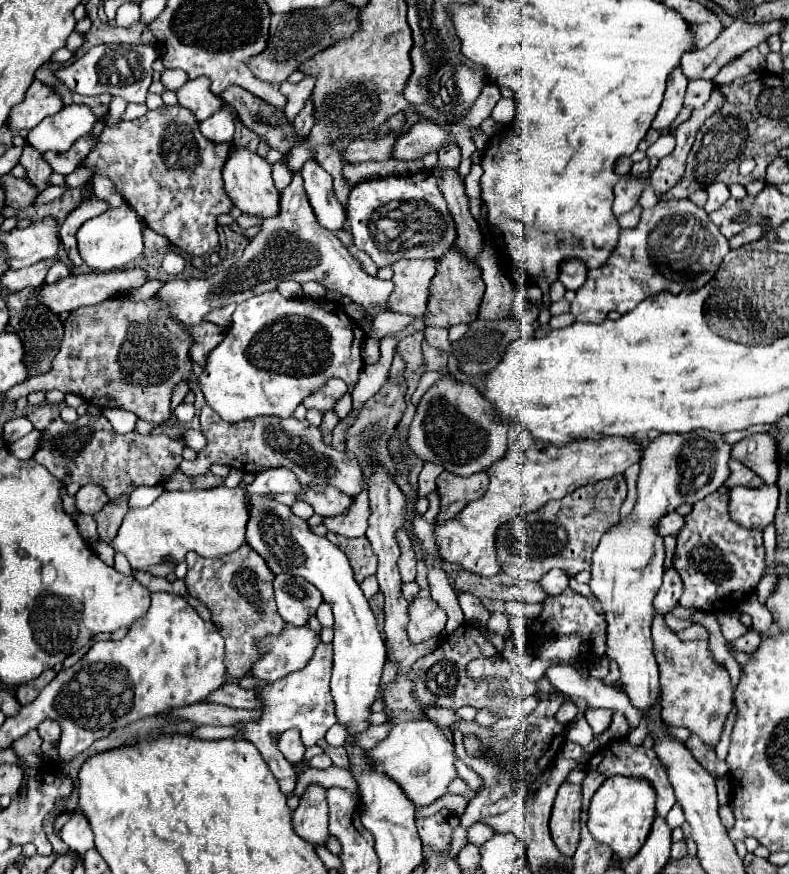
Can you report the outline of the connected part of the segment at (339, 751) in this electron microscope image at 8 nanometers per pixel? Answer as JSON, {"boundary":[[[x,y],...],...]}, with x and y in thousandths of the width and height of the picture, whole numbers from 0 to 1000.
{"boundary":[[[411,848],[411,852],[406,852],[411,857],[411,862],[421,868],[421,873],[426,878],[433,878],[433,880],[444,880],[444,871],[441,871],[441,859],[436,855],[421,855]]]}

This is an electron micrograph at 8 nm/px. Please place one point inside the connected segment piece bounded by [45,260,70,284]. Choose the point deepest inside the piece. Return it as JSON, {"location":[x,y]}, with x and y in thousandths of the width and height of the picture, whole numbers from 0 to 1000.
{"location":[75,309]}

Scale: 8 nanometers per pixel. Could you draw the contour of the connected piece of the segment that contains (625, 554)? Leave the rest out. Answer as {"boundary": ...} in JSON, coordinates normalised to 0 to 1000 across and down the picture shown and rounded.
{"boundary":[[[880,491],[872,495],[839,495],[829,505],[824,505],[816,511],[816,521],[811,527],[811,548],[809,548],[809,576],[801,585],[801,589],[776,605],[766,610],[760,624],[755,626],[758,640],[750,640],[748,651],[748,676],[760,688],[766,704],[768,704],[768,749],[776,752],[783,759],[786,765],[786,781],[791,793],[798,797],[798,804],[814,816],[814,823],[819,823],[821,814],[831,807],[837,797],[837,779],[834,779],[834,761],[826,747],[826,731],[824,731],[824,715],[829,708],[826,688],[839,669],[839,656],[842,656],[842,621],[839,614],[834,614],[829,598],[842,592],[842,587],[854,585],[864,576],[880,578],[882,573],[892,571],[895,566],[910,562],[918,550],[925,543],[923,527],[925,527],[928,509],[915,502],[915,495],[905,495],[897,491]]]}

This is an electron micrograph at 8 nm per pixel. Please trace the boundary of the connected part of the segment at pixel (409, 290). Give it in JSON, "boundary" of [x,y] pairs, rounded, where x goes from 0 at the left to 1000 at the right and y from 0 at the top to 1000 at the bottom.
{"boundary":[[[507,296],[497,303],[499,333],[492,340],[492,354],[522,363],[540,358],[542,324],[553,315],[553,301],[542,296]]]}

